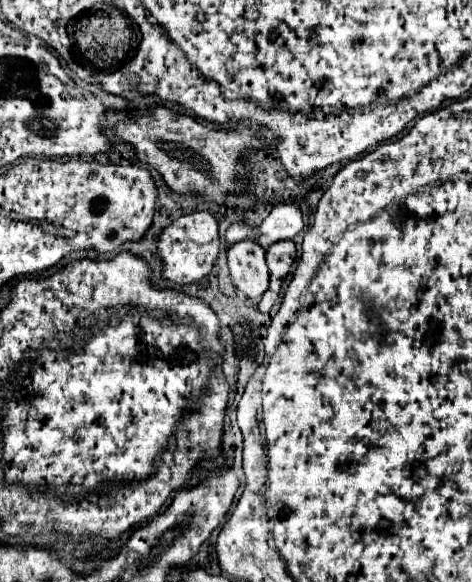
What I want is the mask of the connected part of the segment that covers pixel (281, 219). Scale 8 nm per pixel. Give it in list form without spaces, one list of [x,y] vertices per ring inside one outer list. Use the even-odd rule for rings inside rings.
[[[296,203],[276,205],[272,213],[258,227],[260,239],[256,239],[256,243],[260,243],[266,249],[276,241],[292,239],[302,227],[304,227],[304,221],[302,221],[300,207]]]

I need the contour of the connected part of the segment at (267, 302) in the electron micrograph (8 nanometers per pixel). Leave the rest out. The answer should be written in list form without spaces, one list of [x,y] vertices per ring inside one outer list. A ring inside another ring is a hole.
[[[272,281],[270,289],[262,295],[262,299],[260,299],[260,303],[258,303],[258,309],[260,309],[262,313],[268,313],[268,311],[270,311],[270,307],[274,305],[274,301],[278,299],[278,291],[280,291],[280,285],[276,285],[276,283]]]

